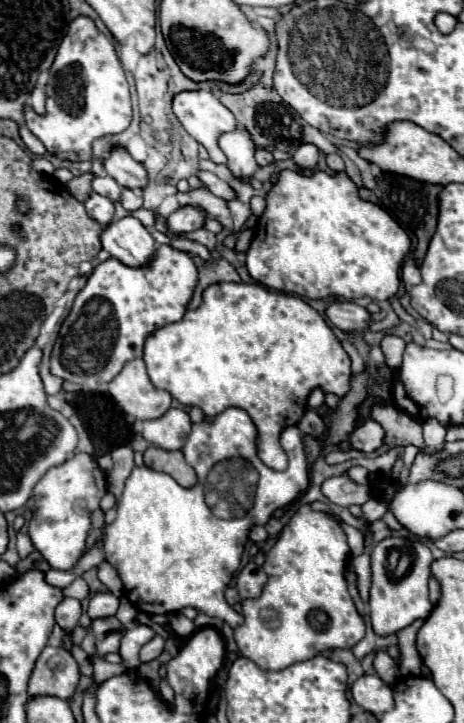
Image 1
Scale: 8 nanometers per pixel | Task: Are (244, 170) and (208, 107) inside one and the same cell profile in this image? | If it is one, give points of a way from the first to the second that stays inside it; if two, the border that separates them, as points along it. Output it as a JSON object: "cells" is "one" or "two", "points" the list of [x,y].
{"cells":"two","points":[[226,164],[227,157],[226,154],[222,151],[222,148],[219,146],[219,138],[224,133],[232,132],[239,128]]}

